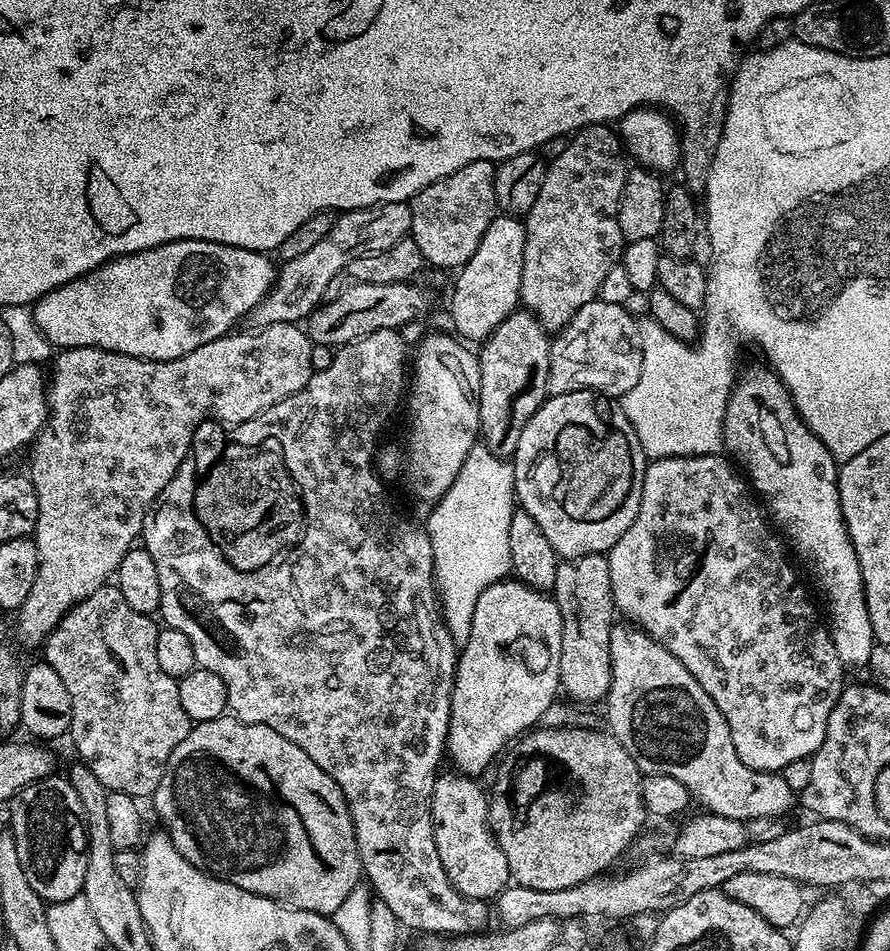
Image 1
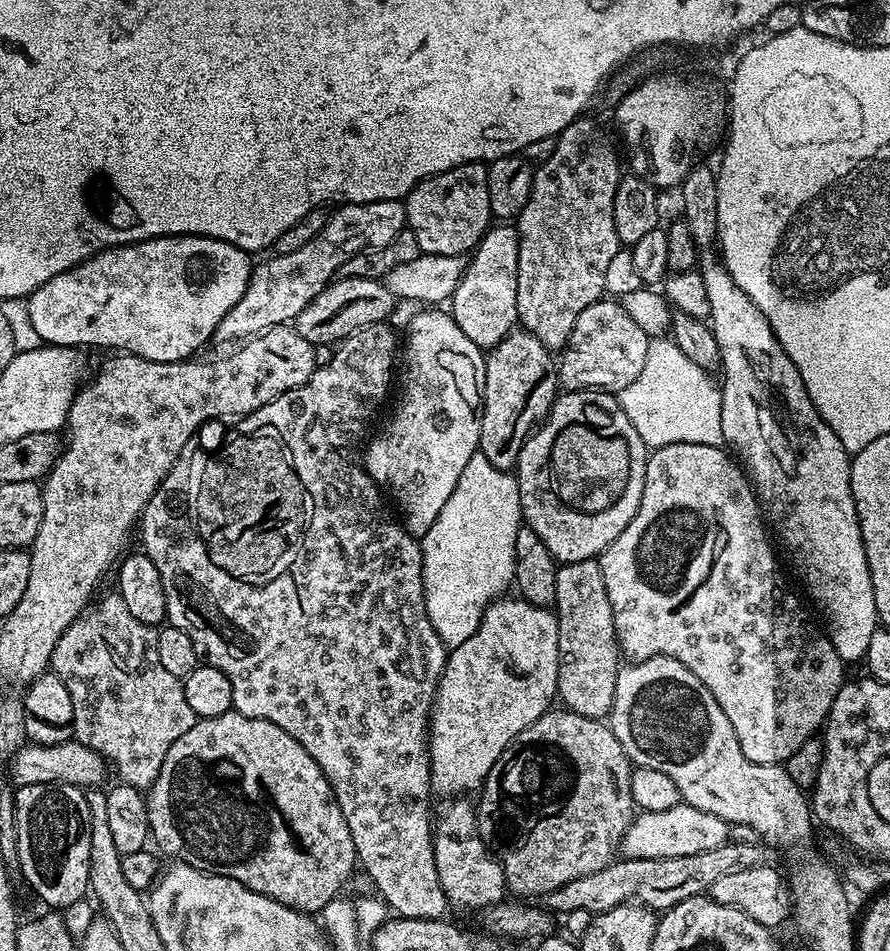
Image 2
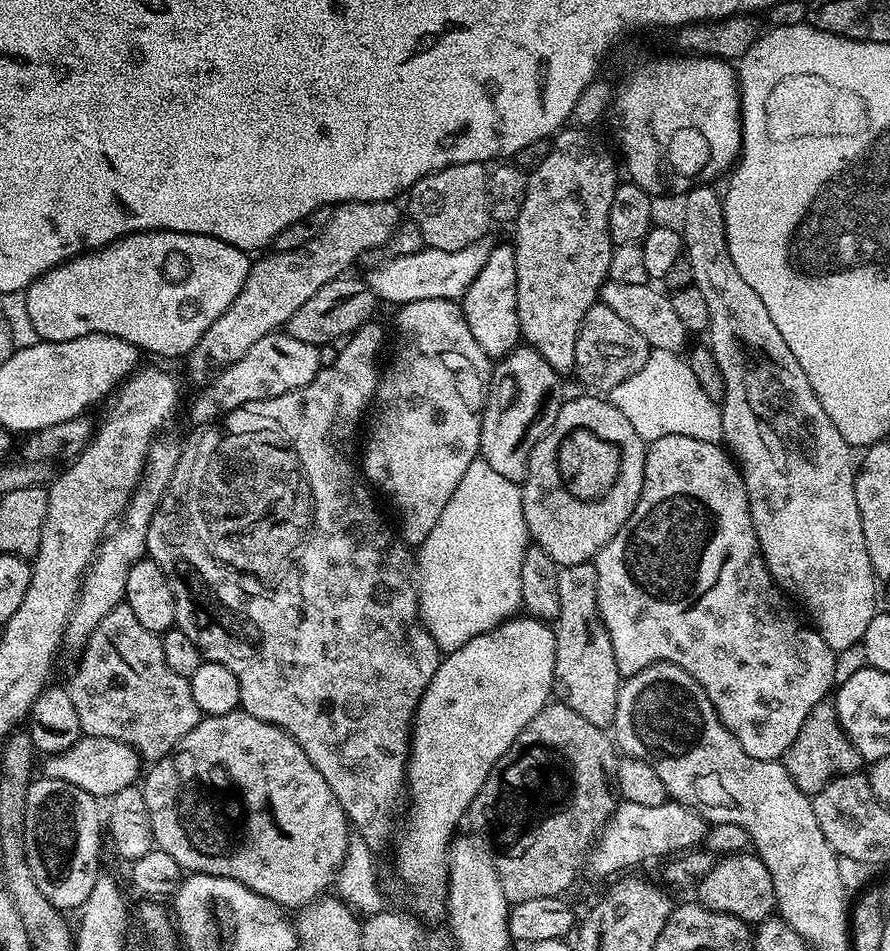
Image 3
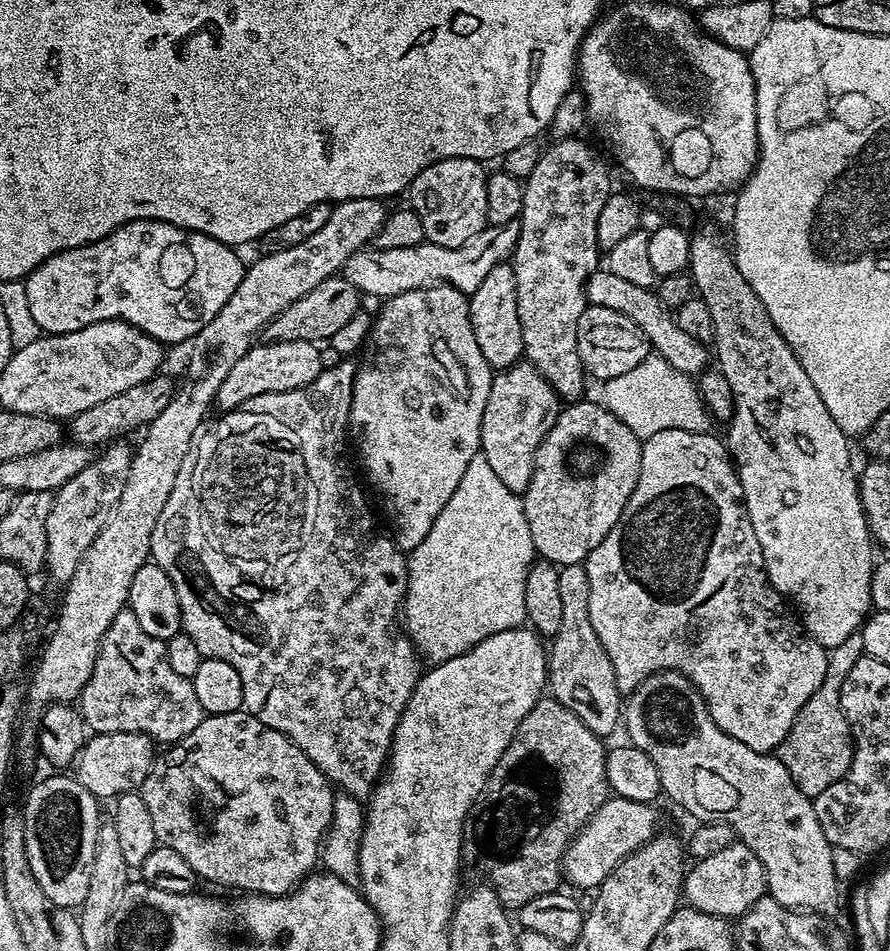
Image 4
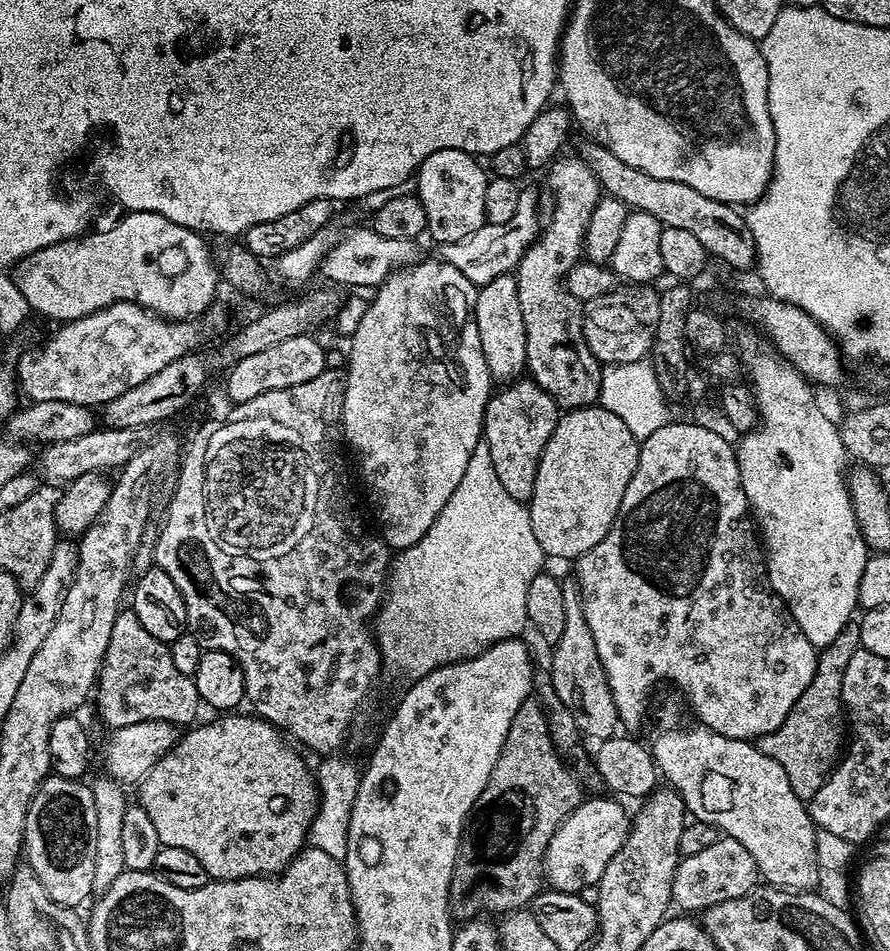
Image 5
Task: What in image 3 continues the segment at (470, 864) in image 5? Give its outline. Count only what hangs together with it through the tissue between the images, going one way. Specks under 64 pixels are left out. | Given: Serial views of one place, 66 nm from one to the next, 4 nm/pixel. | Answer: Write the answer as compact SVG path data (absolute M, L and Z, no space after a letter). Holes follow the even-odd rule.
M549 702L544 705L542 710L538 710L538 714L534 714L534 718L530 718L530 722L524 727L522 734L518 734L518 738L514 738L514 746L510 746L510 750L506 750L506 754L502 754L502 758L498 758L494 770L490 770L482 790L474 798L470 809L470 820L473 820L476 824L484 824L481 826L480 832L484 835L482 844L485 849L500 848L497 852L493 851L491 853L492 864L498 870L502 890L506 894L509 905L518 902L530 902L530 898L563 897L565 895L564 891L575 882L580 868L582 872L585 867L586 857L591 852L597 836L607 824L608 819L611 818L612 811L618 803L618 789L616 787L617 763L618 748L613 737L605 729L594 726L594 722L586 722L586 718L582 718L582 714L574 714L574 710L570 710L570 706L566 706L563 702Z

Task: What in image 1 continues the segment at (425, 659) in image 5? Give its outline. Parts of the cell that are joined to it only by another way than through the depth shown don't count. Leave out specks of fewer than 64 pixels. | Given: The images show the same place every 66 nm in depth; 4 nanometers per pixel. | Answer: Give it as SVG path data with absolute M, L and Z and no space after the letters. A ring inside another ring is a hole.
M483 442L472 447L450 490L431 505L426 531L430 550L434 550L436 591L444 621L458 646L470 638L474 606L478 606L482 590L511 573L510 518L517 508L511 463L505 457L492 454Z

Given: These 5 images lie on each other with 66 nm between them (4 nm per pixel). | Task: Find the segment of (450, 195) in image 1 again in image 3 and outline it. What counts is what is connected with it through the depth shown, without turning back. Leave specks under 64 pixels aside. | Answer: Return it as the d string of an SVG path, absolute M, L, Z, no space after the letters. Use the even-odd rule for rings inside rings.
M455 164L424 176L408 189L410 220L422 230L427 247L447 252L462 250L462 246L470 246L470 242L489 235L488 224L491 225L493 219L488 205L488 174L489 169L484 164Z

